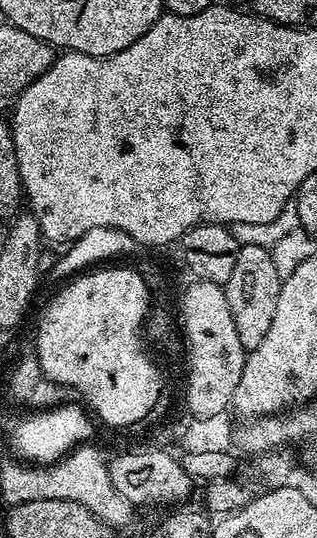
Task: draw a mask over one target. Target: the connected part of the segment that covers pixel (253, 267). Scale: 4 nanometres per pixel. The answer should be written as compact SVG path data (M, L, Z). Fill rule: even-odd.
M240 246L233 272L223 286L229 300L229 312L233 312L233 324L237 324L237 336L248 352L255 350L257 344L265 340L265 335L269 333L269 324L273 324L273 315L277 313L277 296L281 296L283 278L271 254L274 253L266 246Z

